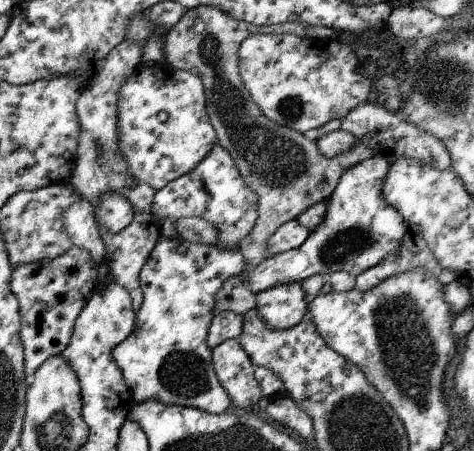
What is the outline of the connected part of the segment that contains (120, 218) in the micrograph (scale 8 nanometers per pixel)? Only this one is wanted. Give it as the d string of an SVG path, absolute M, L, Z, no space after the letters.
M103 194L93 209L97 225L102 224L110 233L126 227L133 216L129 201L118 194Z

